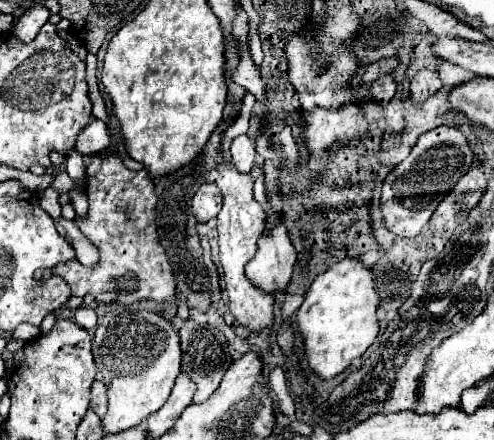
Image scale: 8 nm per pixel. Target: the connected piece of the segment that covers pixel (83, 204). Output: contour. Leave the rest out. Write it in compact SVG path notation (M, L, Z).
M70 190L70 202L76 208L76 216L86 216L86 212L88 212L86 194L82 194L80 190Z

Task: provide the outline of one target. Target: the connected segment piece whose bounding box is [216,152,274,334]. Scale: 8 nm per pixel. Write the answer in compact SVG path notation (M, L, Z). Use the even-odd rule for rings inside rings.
M218 152L218 188L224 194L224 206L220 214L216 216L218 220L218 244L220 244L220 262L224 268L224 284L226 284L226 294L228 294L228 308L238 320L240 326L248 328L254 334L260 334L262 330L268 330L274 324L274 300L266 296L262 290L254 288L250 280L244 274L244 266L254 258L258 246L258 236L264 230L266 216L262 206L254 200L252 194L252 176L246 176L238 172L232 164L224 162L224 154Z

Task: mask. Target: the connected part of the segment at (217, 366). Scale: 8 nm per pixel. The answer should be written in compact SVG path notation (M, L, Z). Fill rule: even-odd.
M192 320L184 322L184 326L180 328L180 338L182 338L182 370L196 382L198 388L194 394L194 402L200 404L208 400L210 394L220 386L220 380L232 362L228 344L220 330L212 328L210 324L198 324Z

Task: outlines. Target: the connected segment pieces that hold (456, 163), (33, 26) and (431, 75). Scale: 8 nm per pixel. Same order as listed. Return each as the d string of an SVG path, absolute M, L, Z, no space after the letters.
M438 126L422 134L410 156L400 162L382 186L382 212L386 228L396 236L418 236L432 218L436 206L454 188L454 184L470 170L474 152L466 136L456 126Z
M36 4L36 6L28 8L28 10L18 18L18 22L14 24L12 32L14 32L16 38L20 38L22 42L28 44L28 42L32 42L32 40L38 36L40 28L48 22L48 18L50 18L48 8L46 8L44 4Z
M422 70L410 82L410 96L416 104L422 104L428 96L436 94L440 88L442 88L442 82L438 78L438 72Z

